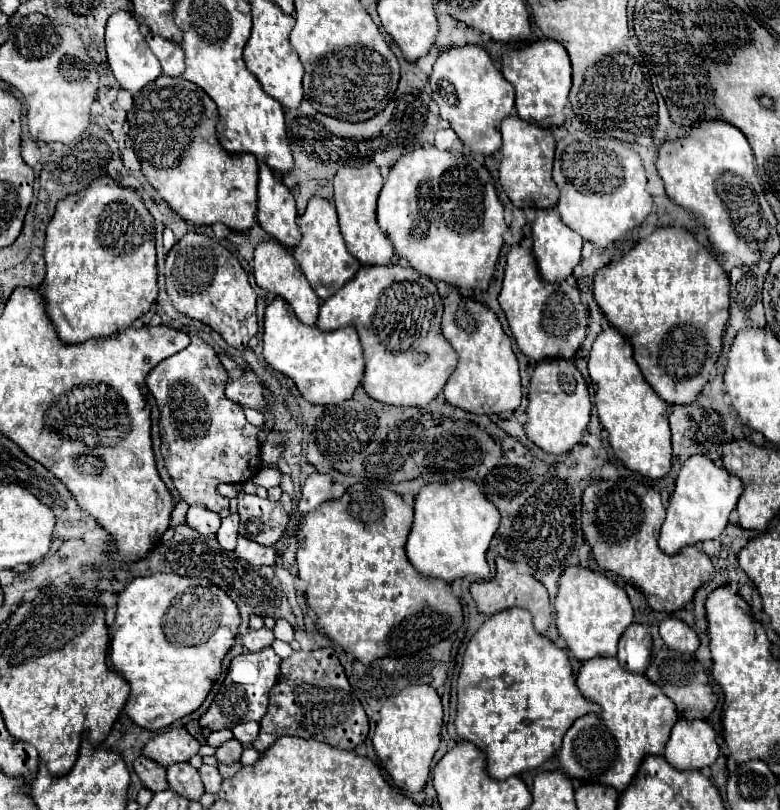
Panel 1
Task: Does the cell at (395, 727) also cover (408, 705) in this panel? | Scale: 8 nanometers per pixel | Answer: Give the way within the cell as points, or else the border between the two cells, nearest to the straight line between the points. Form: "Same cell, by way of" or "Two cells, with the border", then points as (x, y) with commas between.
Same cell, by way of (398, 713)

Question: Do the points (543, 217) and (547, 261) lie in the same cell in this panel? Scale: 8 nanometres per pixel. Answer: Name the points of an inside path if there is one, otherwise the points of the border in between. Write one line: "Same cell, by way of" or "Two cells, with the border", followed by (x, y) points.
Same cell, by way of (543, 256)

